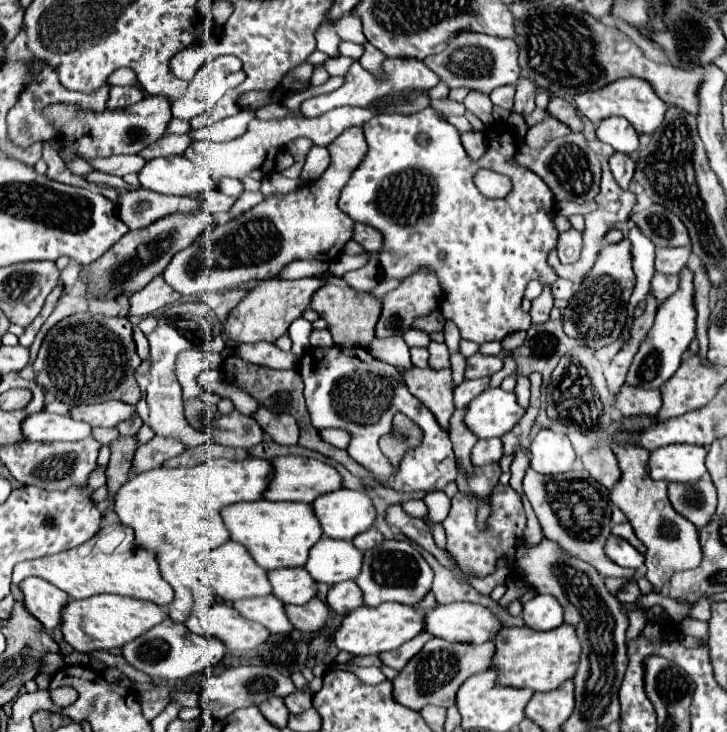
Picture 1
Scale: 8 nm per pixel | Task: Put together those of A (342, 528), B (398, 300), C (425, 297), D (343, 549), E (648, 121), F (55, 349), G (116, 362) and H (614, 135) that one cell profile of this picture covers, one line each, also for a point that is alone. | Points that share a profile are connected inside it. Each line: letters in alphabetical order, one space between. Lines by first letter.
A
B C
D
E
F G
H

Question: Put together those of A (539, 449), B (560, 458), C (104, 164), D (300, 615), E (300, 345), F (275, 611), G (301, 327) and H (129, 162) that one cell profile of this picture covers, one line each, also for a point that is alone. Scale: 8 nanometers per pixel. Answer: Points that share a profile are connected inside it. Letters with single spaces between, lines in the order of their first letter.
A B
C H
D
E G
F

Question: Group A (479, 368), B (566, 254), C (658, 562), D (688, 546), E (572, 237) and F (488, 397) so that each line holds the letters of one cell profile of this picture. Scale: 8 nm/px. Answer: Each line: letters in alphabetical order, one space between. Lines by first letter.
A
B E
C D
F

